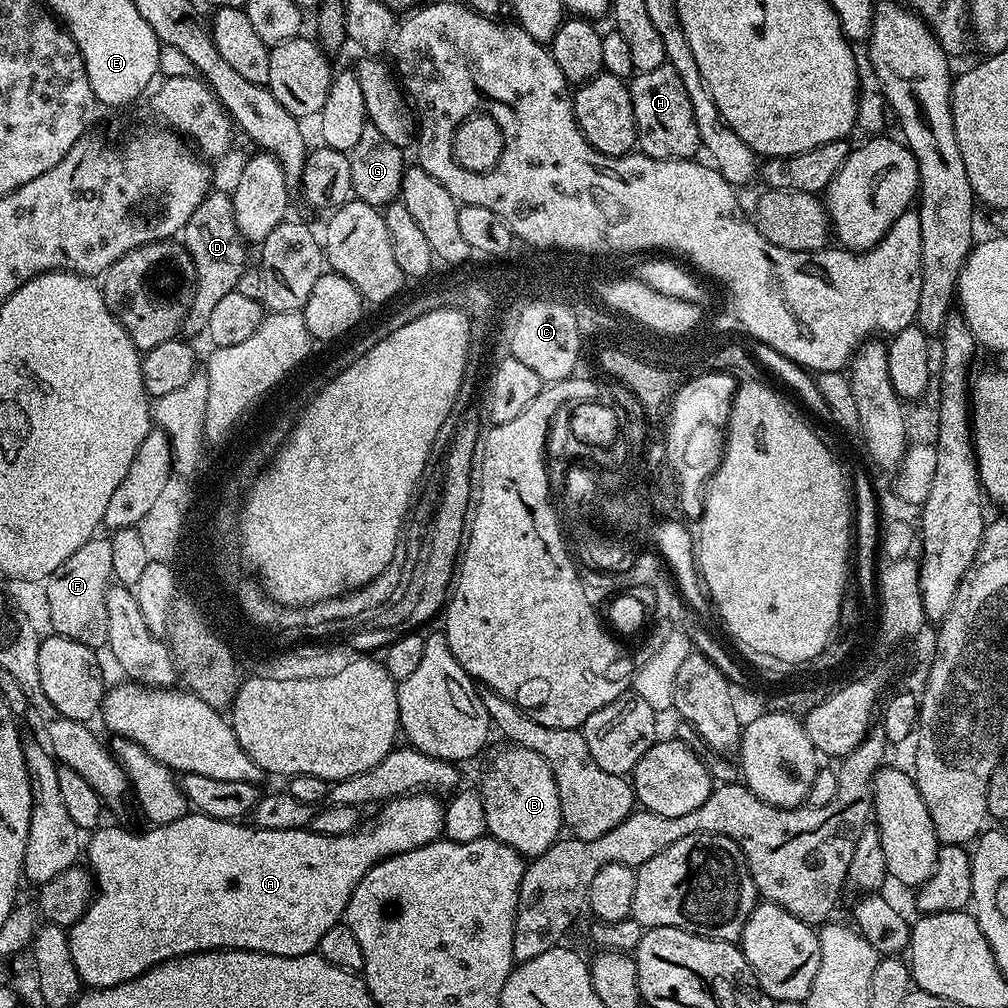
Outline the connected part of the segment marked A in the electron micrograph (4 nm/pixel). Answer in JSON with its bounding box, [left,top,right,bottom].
[68,791,444,990]

